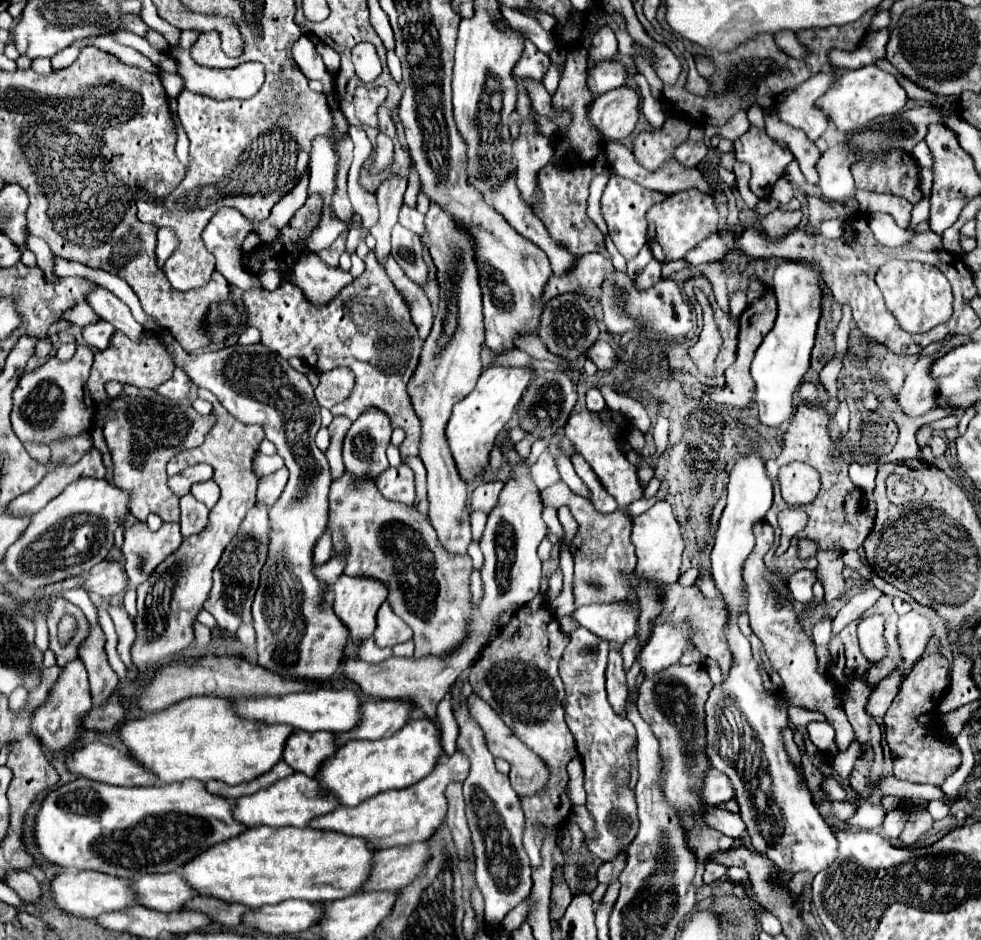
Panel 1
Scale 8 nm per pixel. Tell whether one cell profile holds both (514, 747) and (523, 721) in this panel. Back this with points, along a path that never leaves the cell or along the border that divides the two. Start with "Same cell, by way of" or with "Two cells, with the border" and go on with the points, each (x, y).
Two cells, with the border (488, 704), (500, 715), (506, 726), (530, 750), (533, 750), (539, 757), (542, 757), (543, 761), (546, 761), (547, 767), (549, 767)

